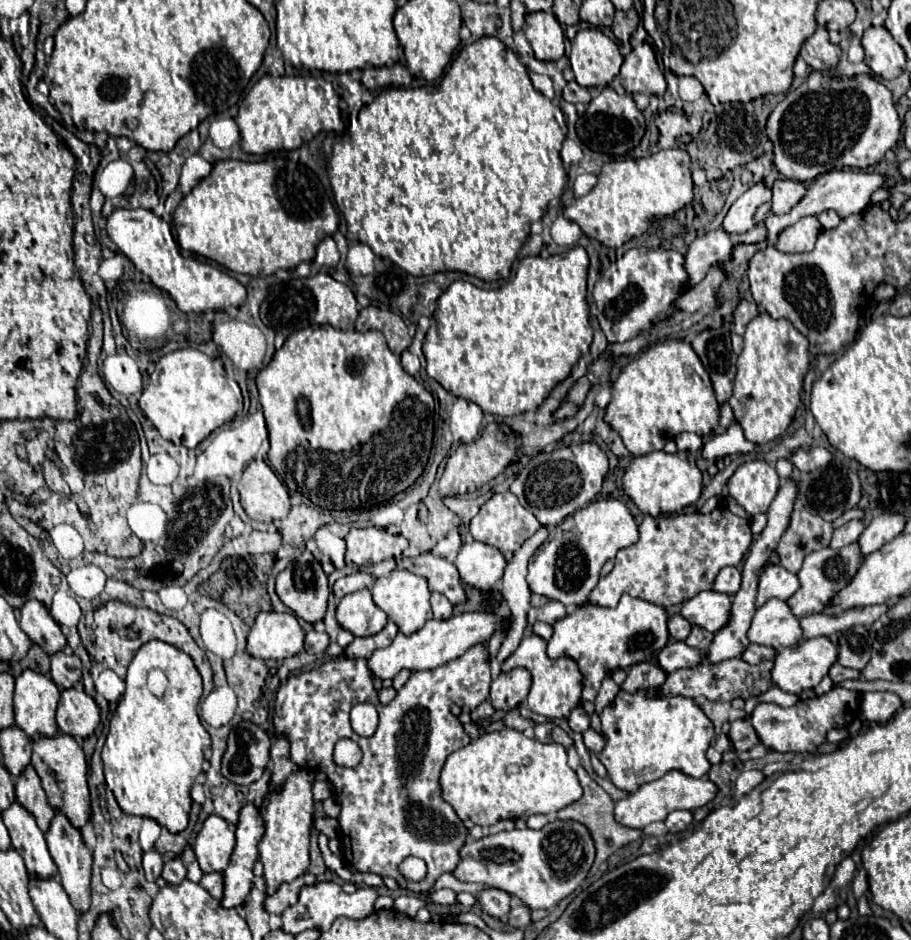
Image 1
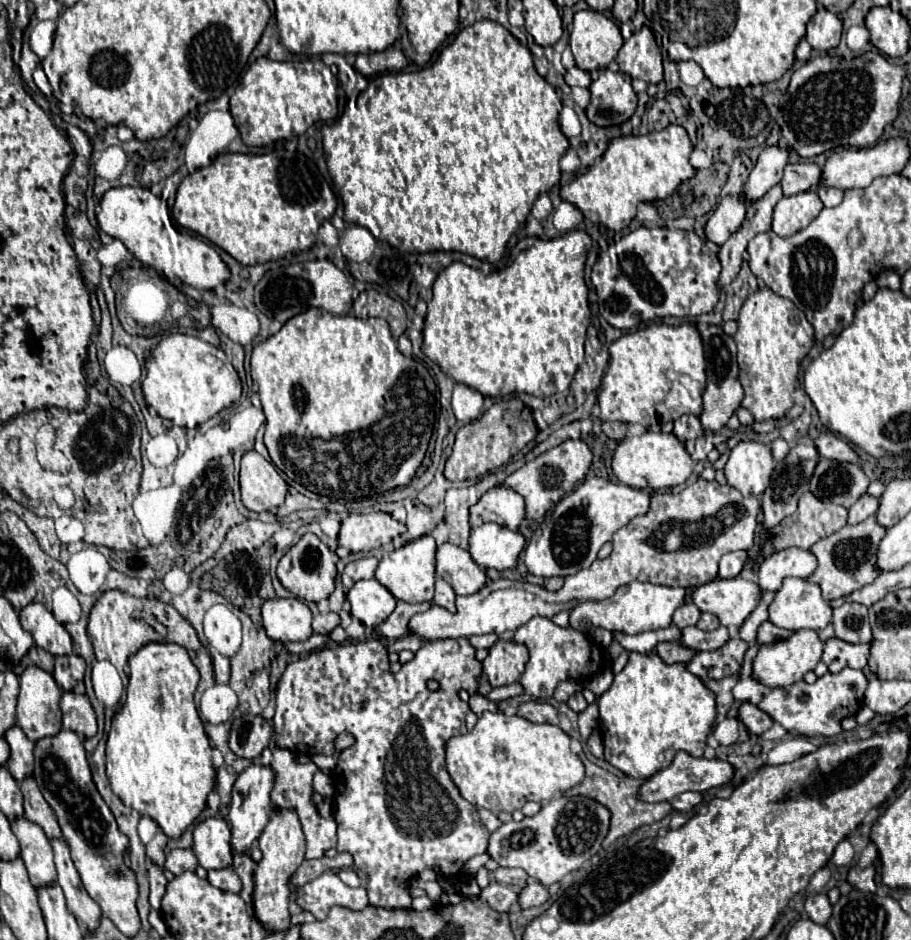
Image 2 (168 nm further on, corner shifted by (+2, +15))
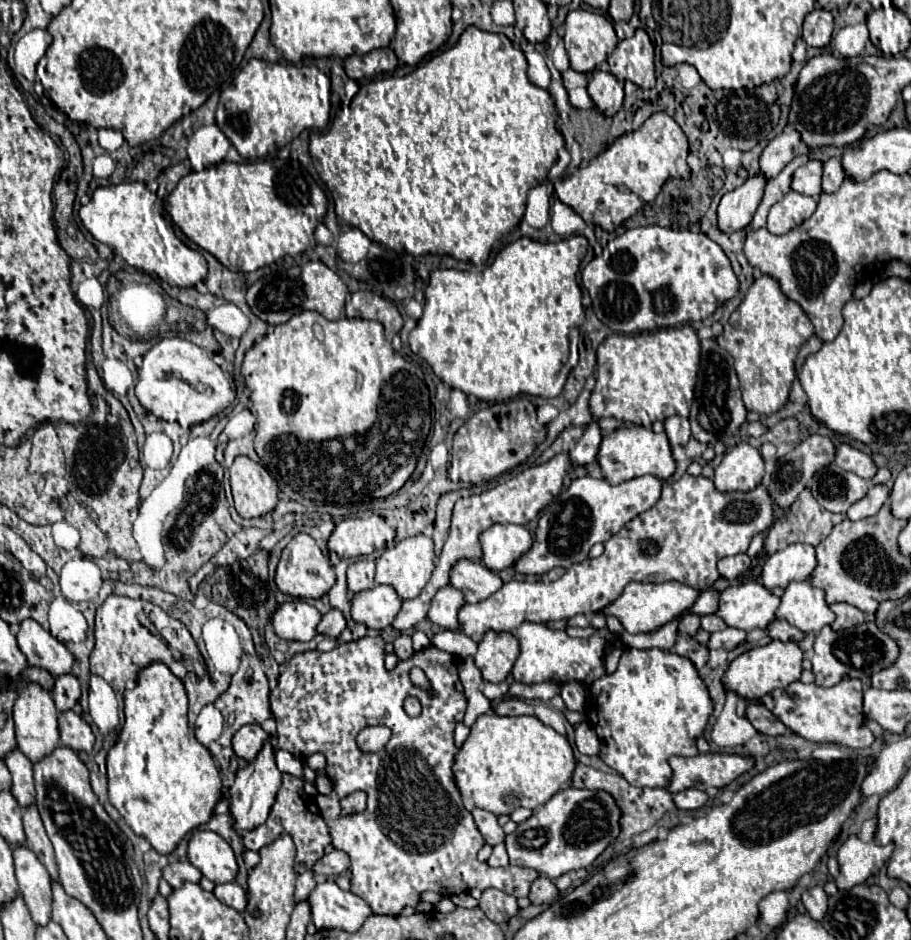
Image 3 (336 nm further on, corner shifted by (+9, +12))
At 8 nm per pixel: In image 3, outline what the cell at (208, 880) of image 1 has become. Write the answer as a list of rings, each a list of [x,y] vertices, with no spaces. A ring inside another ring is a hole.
[[[226,882],[226,884],[218,884],[214,888],[214,896],[224,902],[226,906],[242,912],[246,908],[246,892],[236,884],[236,882]]]

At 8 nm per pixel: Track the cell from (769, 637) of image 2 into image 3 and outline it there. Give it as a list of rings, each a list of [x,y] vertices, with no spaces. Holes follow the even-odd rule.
[[[774,620],[768,628],[766,628],[766,634],[772,638],[772,640],[782,640],[782,642],[800,642],[804,632],[800,632],[798,628],[790,626],[786,620]]]

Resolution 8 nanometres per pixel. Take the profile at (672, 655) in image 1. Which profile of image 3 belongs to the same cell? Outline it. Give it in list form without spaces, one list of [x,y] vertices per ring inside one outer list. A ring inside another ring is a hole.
[[[726,628],[726,630],[722,630],[722,632],[710,634],[708,650],[718,650],[718,648],[732,650],[732,648],[736,648],[740,642],[744,642],[744,638],[746,638],[746,632],[744,632],[744,630]]]

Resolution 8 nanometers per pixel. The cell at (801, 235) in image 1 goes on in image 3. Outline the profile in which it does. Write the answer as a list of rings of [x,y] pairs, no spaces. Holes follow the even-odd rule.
[[[790,190],[778,204],[770,208],[766,228],[770,234],[782,236],[792,228],[796,228],[798,224],[802,224],[806,218],[810,218],[814,210],[816,210],[814,198]]]

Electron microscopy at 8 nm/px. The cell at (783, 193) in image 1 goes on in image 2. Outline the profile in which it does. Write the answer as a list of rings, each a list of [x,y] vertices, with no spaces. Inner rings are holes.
[[[801,161],[785,167],[785,175],[781,179],[783,195],[797,195],[809,189],[815,189],[821,183],[821,167],[813,161]]]

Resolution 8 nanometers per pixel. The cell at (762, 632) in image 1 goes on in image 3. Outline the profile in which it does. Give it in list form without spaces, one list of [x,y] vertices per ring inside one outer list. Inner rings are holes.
[[[790,582],[784,588],[782,602],[776,610],[776,618],[794,624],[802,632],[820,632],[824,626],[834,622],[834,612],[828,608],[824,600],[824,592],[820,588],[814,588],[810,582]]]

